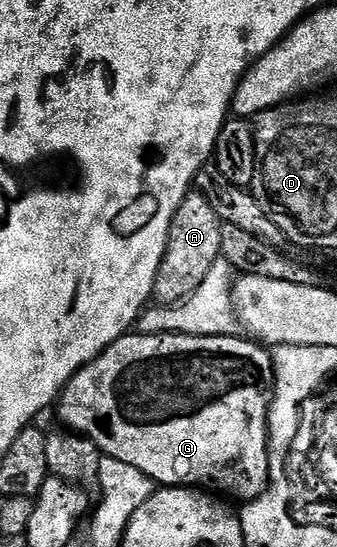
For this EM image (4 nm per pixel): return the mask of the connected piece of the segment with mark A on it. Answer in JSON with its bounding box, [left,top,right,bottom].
[152,192,222,304]

